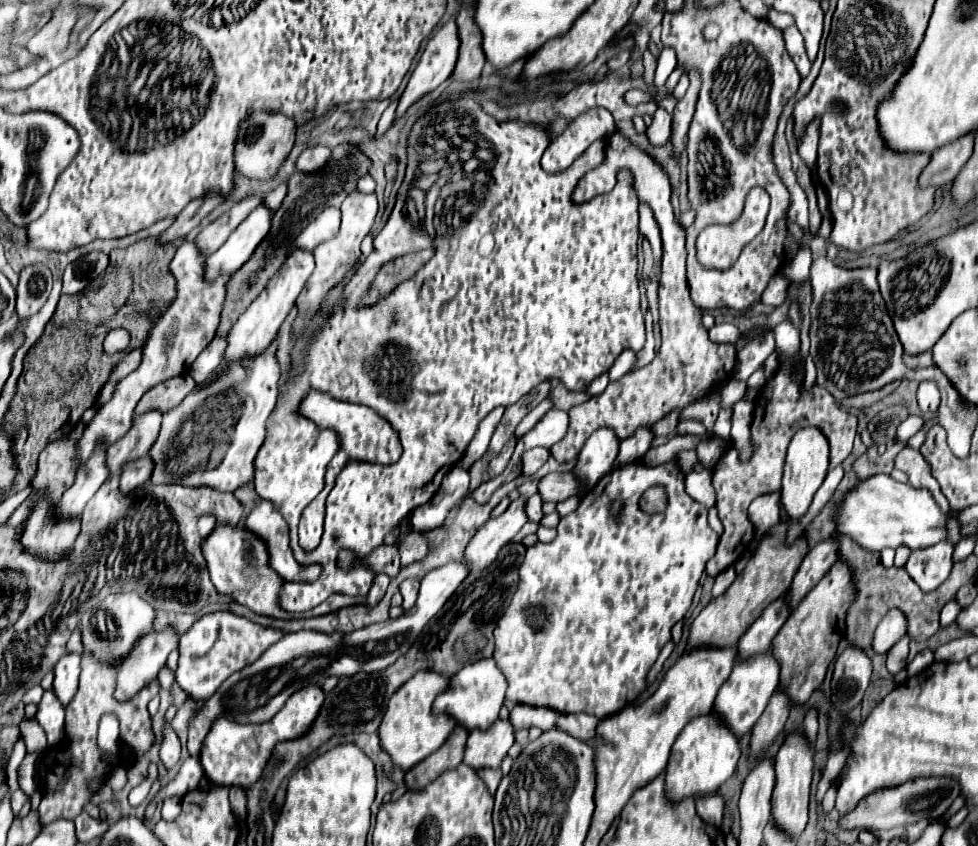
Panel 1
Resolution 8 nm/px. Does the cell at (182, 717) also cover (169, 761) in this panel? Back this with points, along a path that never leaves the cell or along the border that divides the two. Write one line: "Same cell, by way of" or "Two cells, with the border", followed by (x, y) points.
Two cells, with the border (178, 710), (175, 714), (174, 720), (172, 721), (172, 727), (181, 741), (181, 755)

